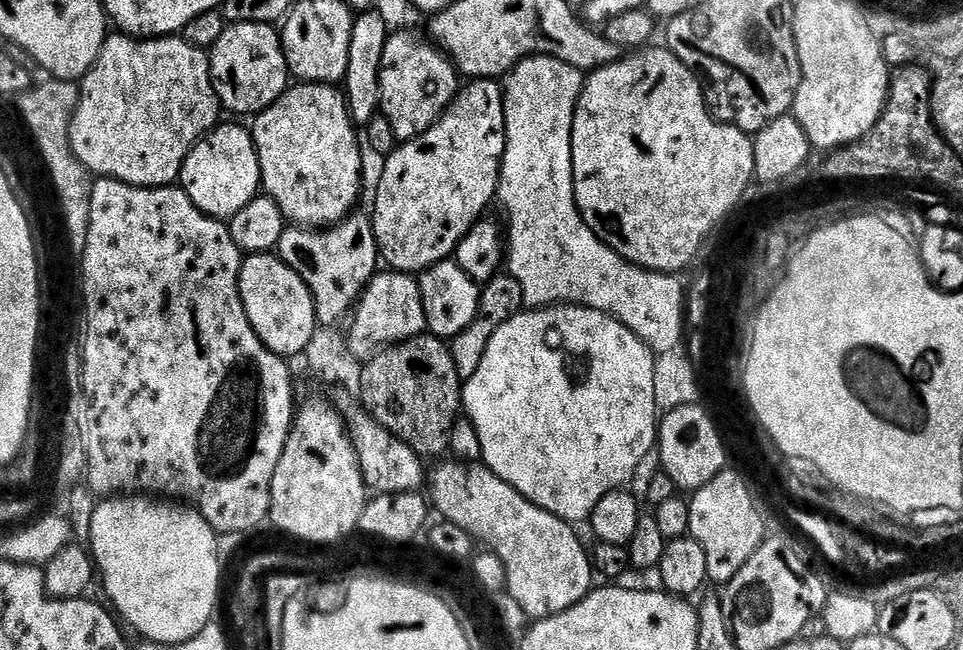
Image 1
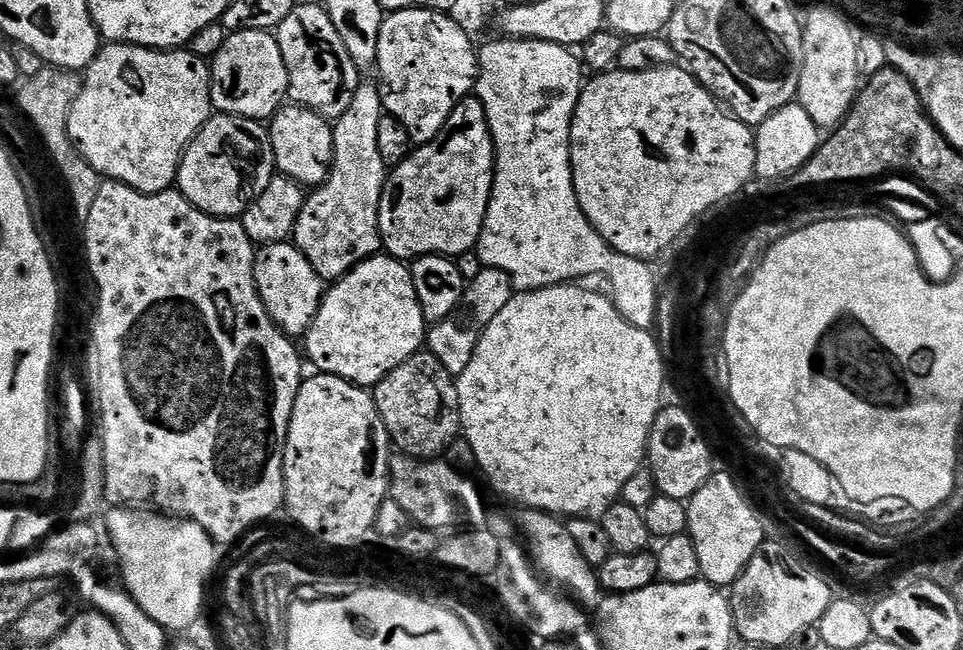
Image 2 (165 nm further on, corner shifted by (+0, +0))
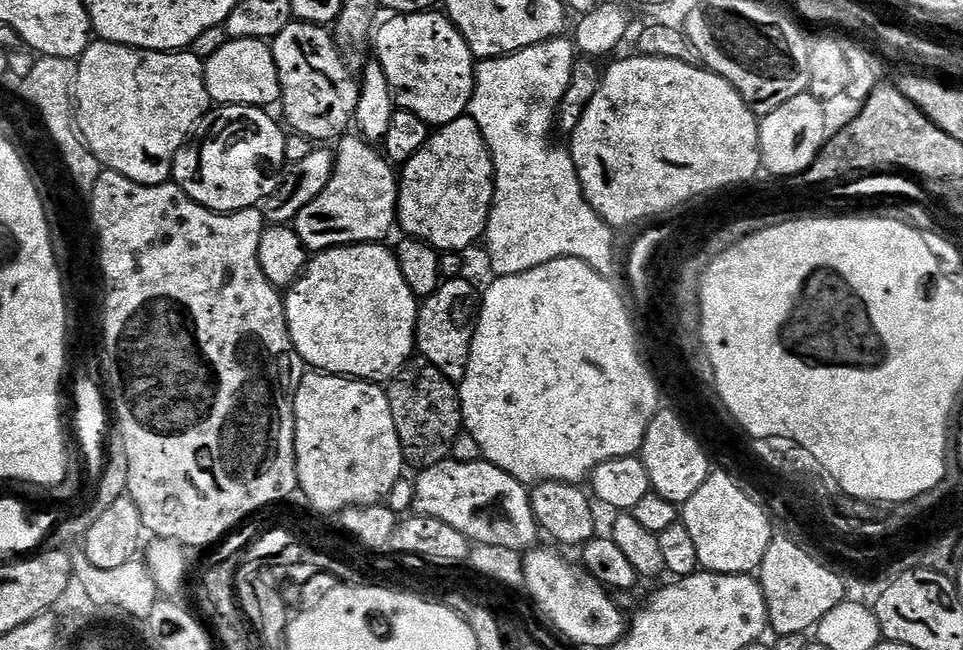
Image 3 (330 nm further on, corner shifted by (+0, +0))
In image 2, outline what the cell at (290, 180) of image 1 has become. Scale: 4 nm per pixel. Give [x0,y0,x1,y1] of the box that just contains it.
[270,106,334,186]

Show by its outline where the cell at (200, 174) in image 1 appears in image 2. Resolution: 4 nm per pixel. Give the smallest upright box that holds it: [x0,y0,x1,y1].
[178,114,277,218]

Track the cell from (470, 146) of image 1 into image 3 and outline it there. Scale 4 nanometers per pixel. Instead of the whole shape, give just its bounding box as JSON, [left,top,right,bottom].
[396,115,496,254]

